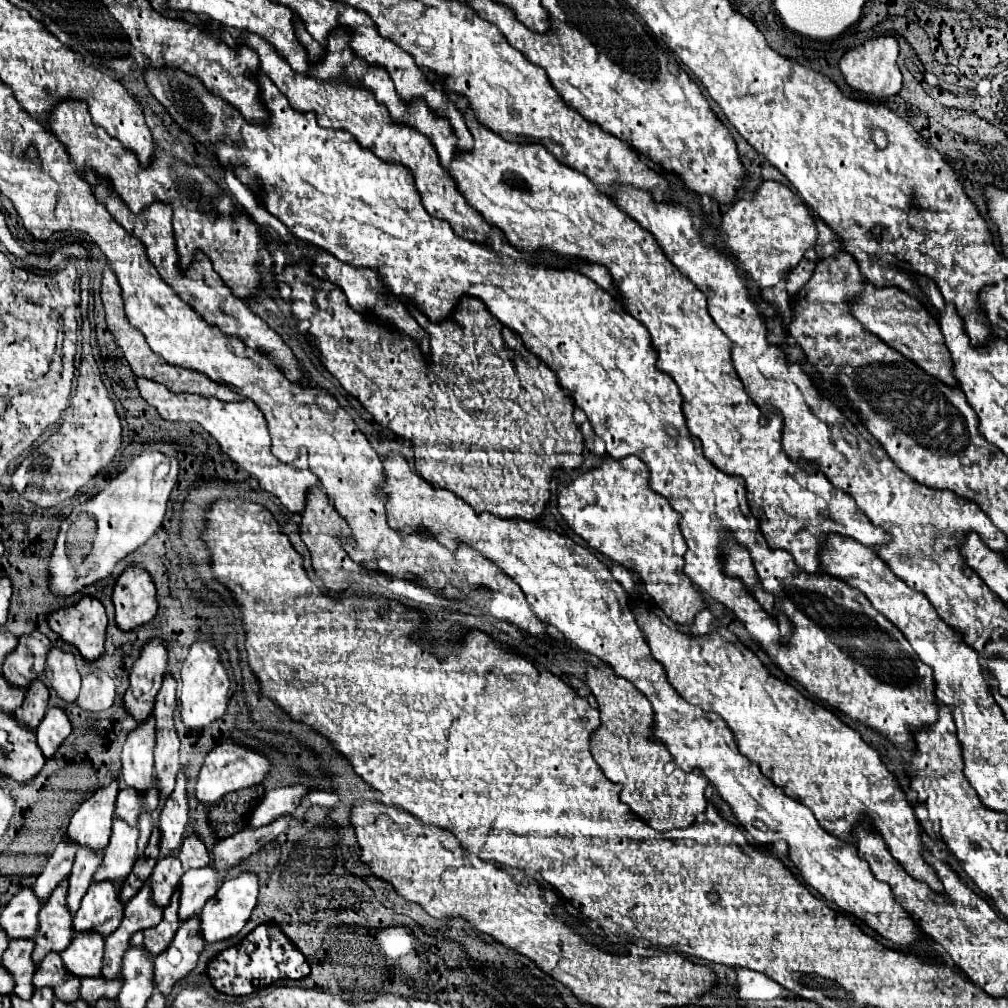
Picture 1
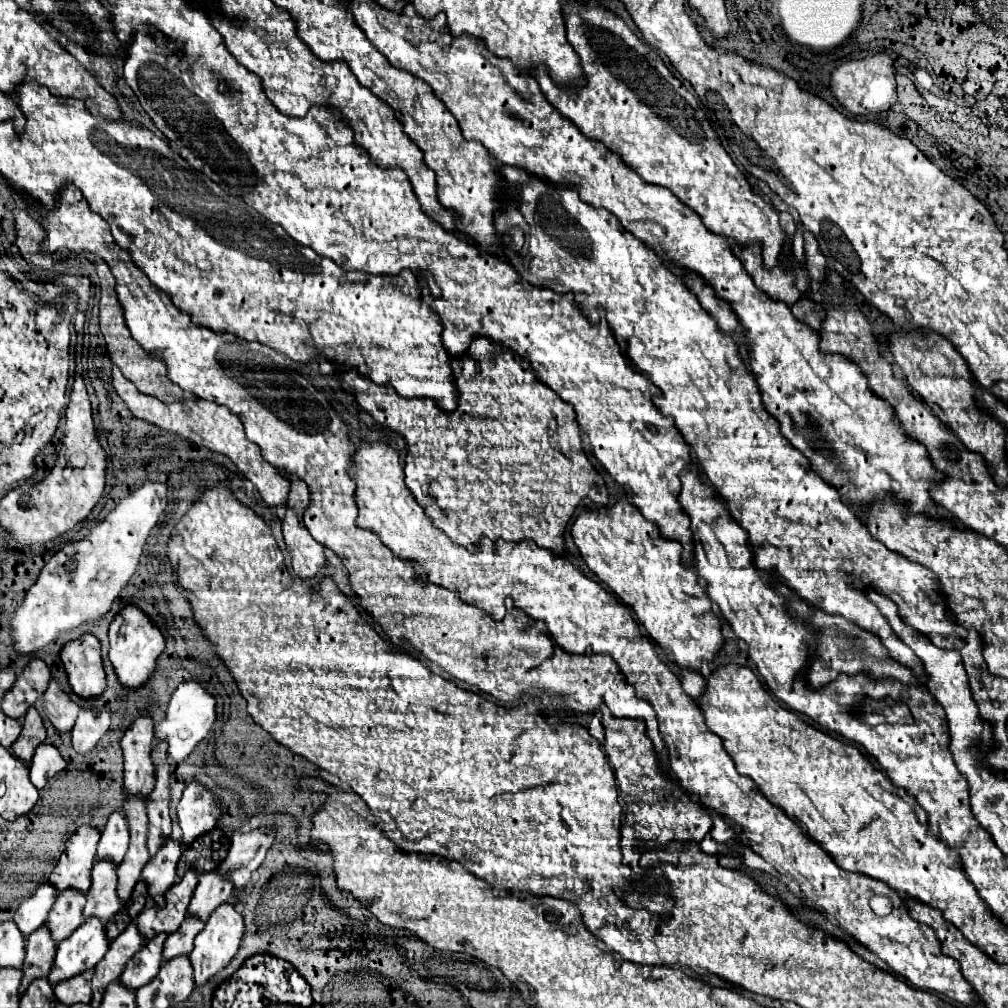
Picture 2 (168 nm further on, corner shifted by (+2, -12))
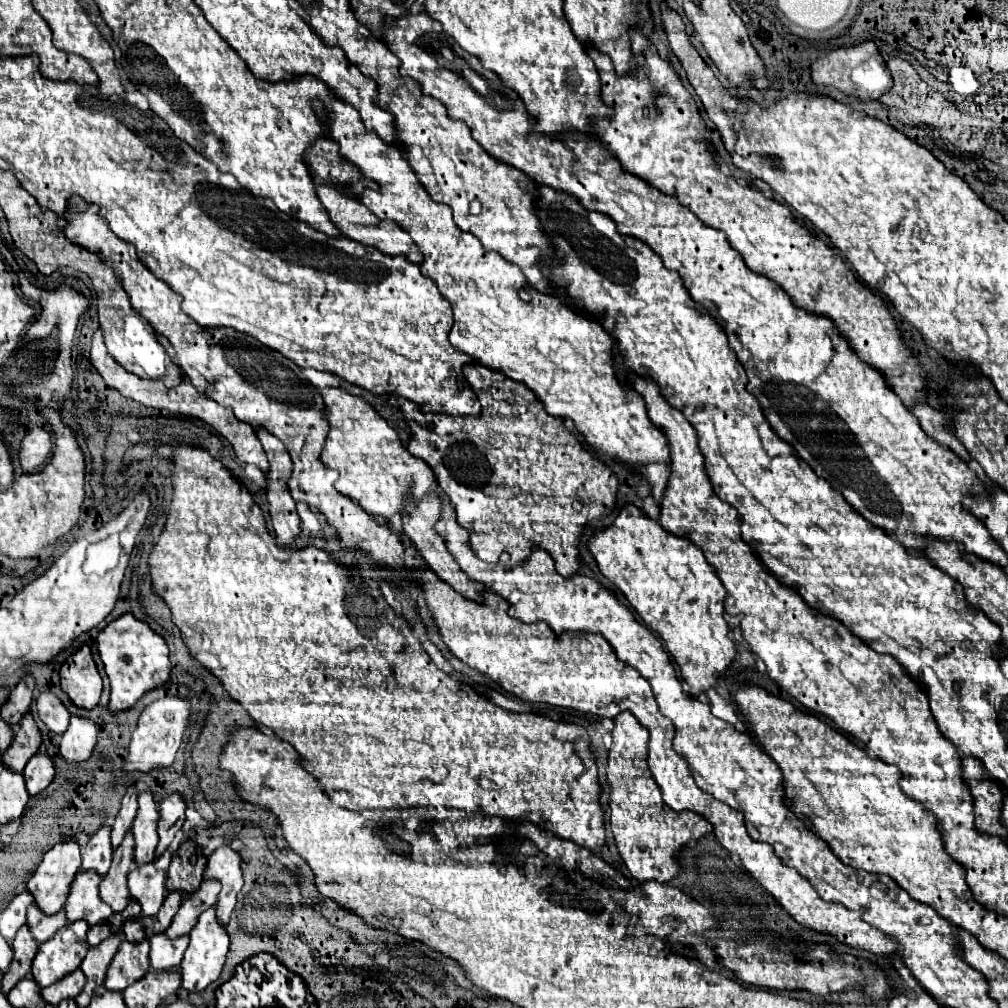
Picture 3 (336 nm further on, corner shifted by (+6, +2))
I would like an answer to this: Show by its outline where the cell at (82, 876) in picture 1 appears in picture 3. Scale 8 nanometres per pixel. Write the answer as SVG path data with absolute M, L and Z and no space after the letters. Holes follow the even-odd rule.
M32 904L32 906L28 908L28 914L26 914L26 924L28 924L28 928L30 928L34 940L36 940L38 944L42 944L42 942L50 940L50 938L52 938L62 926L66 926L68 922L66 922L66 916L64 916L62 910L56 912L56 914L52 914L52 916L46 916L46 914L42 914L42 912Z

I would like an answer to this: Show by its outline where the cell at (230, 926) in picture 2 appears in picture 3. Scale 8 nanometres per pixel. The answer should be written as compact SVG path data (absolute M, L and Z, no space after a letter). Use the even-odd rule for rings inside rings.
M208 908L204 914L200 914L198 924L190 932L190 946L188 946L188 950L184 954L184 960L180 964L182 988L188 990L188 992L204 992L204 988L208 984L218 980L218 976L222 972L222 966L226 962L228 944L230 944L230 940L228 940L228 934L226 934L224 926L218 924L214 908Z

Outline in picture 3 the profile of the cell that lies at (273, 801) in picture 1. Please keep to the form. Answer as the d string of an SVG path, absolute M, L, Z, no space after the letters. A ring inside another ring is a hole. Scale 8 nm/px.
M220 846L206 864L204 880L218 880L222 884L218 902L216 902L216 916L220 918L220 924L226 926L228 918L234 910L236 896L242 888L242 870L240 870L240 856L228 846Z

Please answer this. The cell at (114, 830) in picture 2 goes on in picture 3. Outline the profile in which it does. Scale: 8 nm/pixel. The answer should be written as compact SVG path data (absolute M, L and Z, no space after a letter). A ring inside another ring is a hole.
M102 826L88 842L88 846L82 852L82 868L80 870L92 870L100 878L108 874L112 862L112 844L110 844L110 826Z

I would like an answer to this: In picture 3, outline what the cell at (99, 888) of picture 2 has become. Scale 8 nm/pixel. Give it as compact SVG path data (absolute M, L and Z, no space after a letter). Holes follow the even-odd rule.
M78 872L72 890L64 902L64 914L68 922L86 920L88 926L106 922L112 916L110 906L106 906L98 896L100 876L96 872Z

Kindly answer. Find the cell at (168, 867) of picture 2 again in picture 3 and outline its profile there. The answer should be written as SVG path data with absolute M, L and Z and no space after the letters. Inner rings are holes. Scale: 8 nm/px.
M154 862L136 866L128 874L130 898L142 906L142 916L156 916L166 898L166 874L154 868Z

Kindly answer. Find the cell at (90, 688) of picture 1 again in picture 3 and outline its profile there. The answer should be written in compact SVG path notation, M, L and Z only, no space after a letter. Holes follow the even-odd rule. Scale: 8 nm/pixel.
M72 716L70 728L60 738L60 756L68 764L84 762L90 758L96 746L96 724L88 718Z

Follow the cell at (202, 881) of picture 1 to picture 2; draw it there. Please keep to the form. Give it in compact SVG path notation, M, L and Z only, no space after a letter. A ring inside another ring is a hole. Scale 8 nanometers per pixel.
M186 916L184 924L176 932L168 936L164 942L164 958L174 958L178 954L190 954L194 948L194 936L204 928L204 920L196 920L196 916Z

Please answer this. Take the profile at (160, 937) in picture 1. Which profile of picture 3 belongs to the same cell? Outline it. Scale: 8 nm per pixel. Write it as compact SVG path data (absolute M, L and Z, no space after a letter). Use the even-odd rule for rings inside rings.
M122 942L120 950L114 954L112 964L108 966L106 972L106 990L120 990L128 988L132 982L138 982L148 974L150 962L148 962L148 942L132 944L132 942Z

